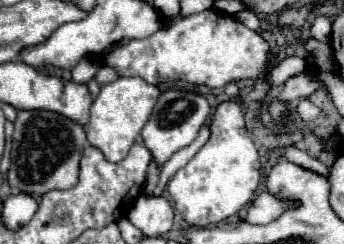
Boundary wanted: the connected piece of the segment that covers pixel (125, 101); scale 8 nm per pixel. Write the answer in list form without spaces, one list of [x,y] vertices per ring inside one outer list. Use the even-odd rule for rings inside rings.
[[[119,76],[115,82],[101,86],[99,96],[91,104],[91,120],[85,126],[87,140],[91,146],[99,148],[109,162],[119,162],[127,156],[141,128],[145,126],[151,110],[159,98],[159,88],[147,84],[143,78]]]

